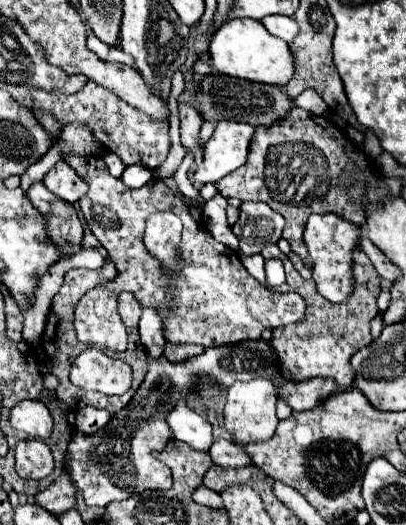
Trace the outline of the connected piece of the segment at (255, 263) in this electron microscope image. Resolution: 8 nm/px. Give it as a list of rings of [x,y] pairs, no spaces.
[[[260,254],[252,256],[252,258],[242,258],[244,266],[248,270],[250,276],[254,276],[262,286],[266,286],[266,276],[264,276],[264,258]]]

